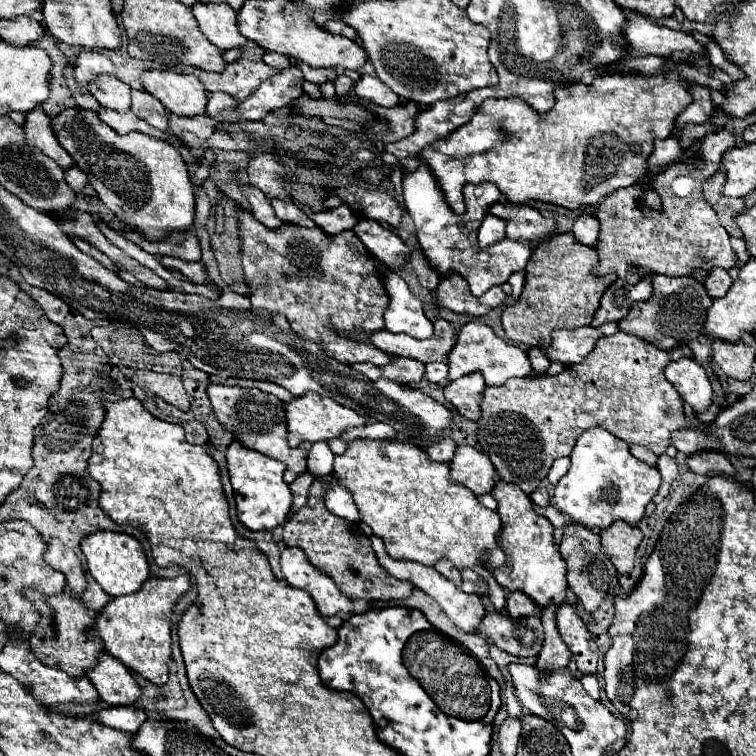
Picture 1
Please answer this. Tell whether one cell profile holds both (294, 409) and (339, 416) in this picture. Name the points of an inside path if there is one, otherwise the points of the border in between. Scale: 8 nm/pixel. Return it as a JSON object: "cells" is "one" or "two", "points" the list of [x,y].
{"cells":"one","points":[[310,417],[333,421]]}

